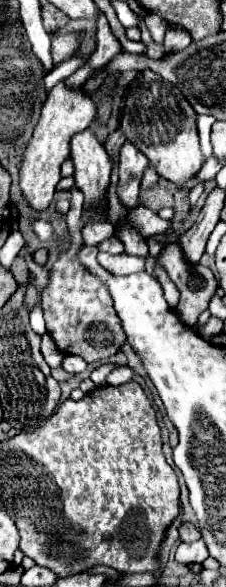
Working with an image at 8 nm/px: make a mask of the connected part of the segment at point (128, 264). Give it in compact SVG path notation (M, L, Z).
M99 252L97 262L105 266L105 270L113 274L127 276L131 272L141 272L145 270L145 258L139 256L129 256L129 254L109 254L109 252Z

